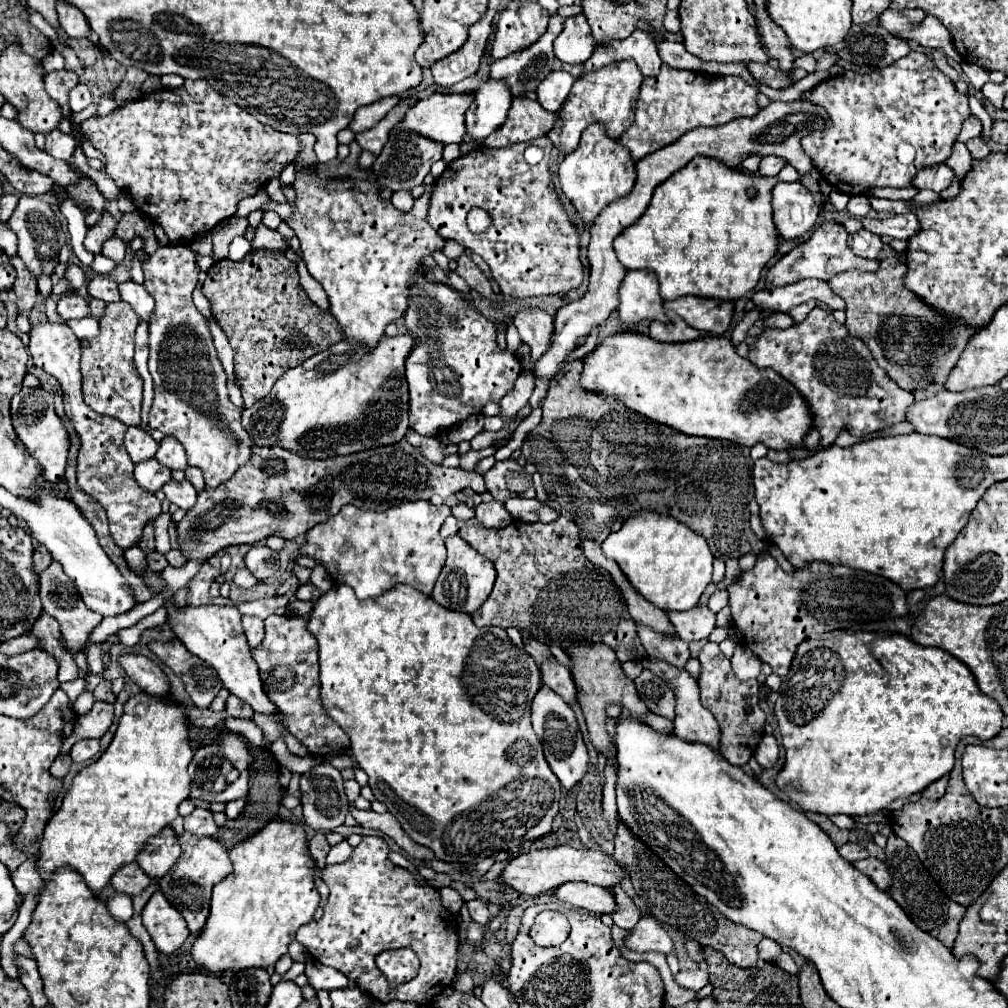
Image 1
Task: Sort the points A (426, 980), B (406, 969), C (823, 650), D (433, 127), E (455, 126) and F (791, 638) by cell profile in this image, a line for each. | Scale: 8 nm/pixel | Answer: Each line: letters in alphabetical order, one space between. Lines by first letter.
A
B
C
D E
F

